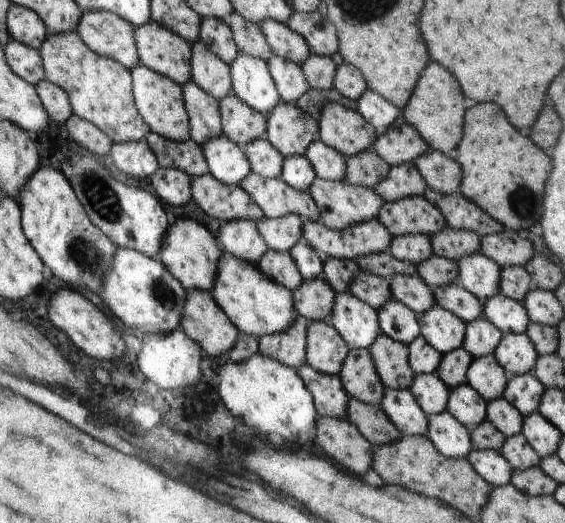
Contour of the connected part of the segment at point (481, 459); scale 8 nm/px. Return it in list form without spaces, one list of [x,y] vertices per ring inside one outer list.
[[[472,450],[467,458],[474,471],[492,487],[511,483],[513,469],[496,450]]]

